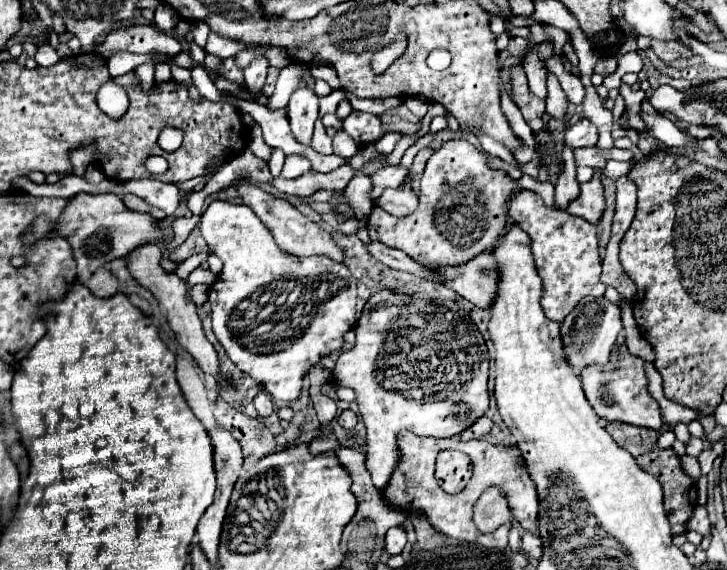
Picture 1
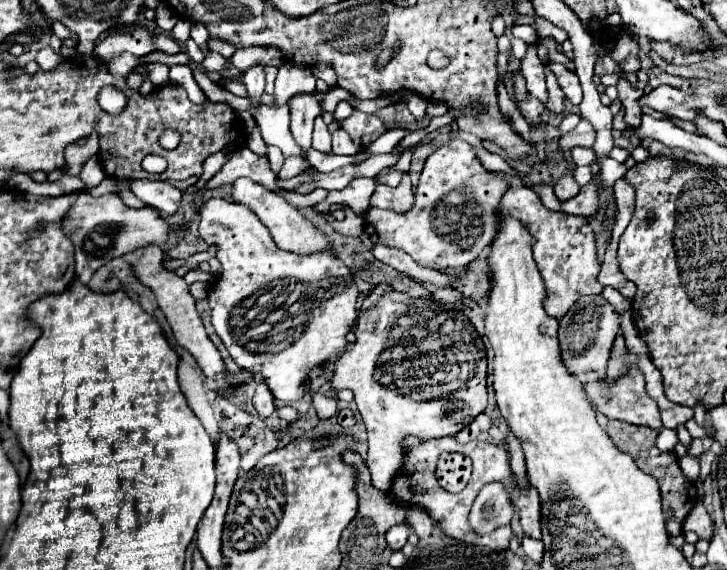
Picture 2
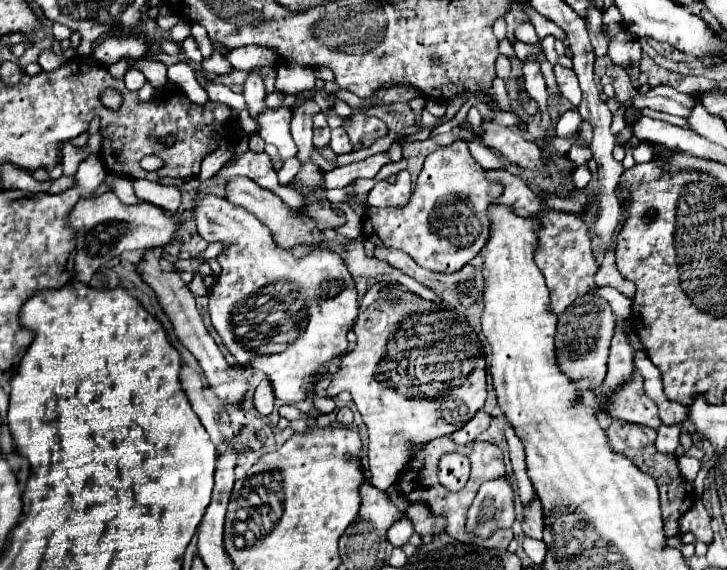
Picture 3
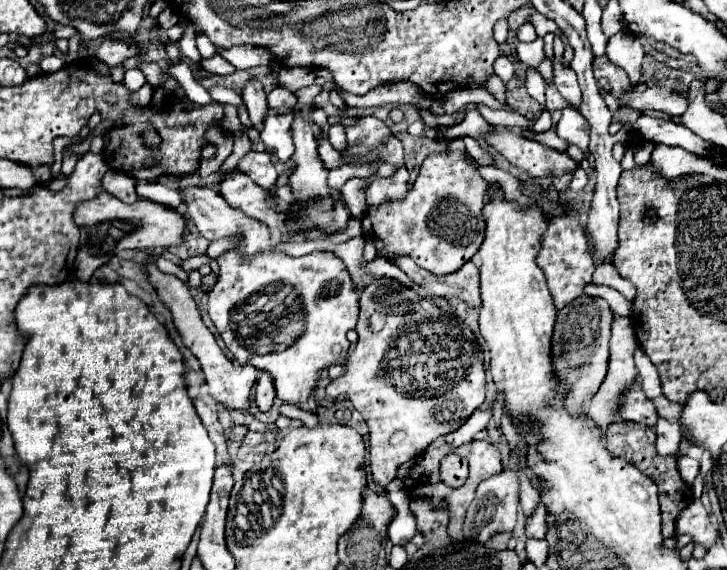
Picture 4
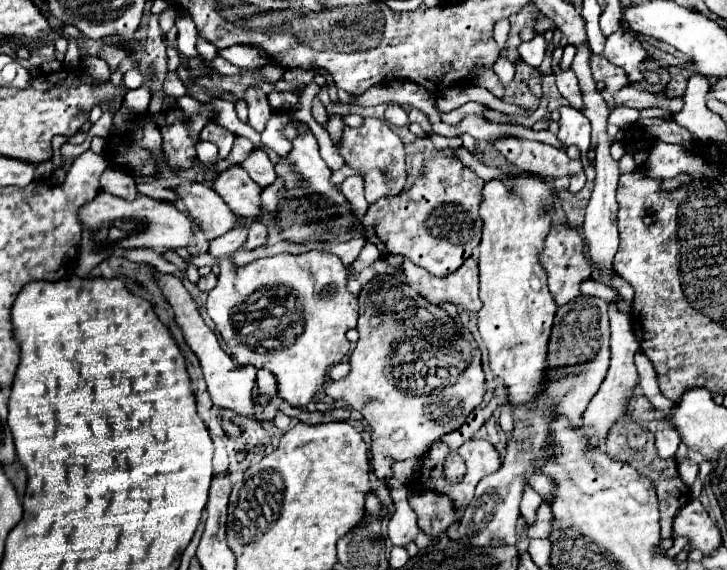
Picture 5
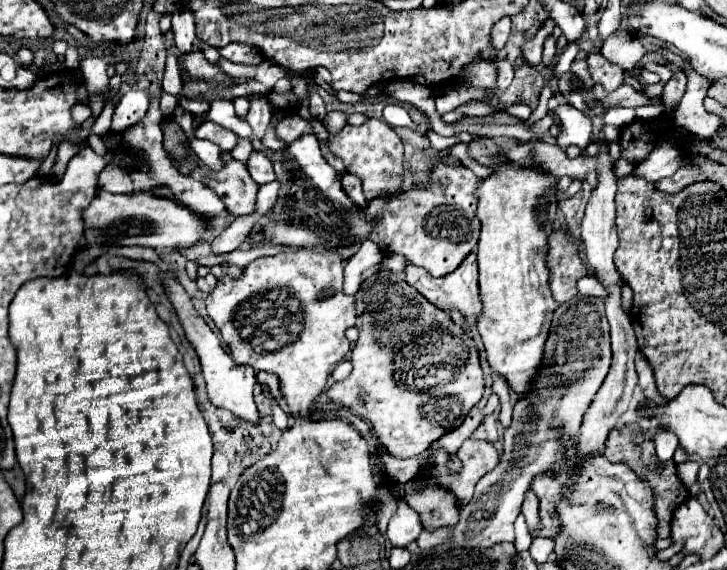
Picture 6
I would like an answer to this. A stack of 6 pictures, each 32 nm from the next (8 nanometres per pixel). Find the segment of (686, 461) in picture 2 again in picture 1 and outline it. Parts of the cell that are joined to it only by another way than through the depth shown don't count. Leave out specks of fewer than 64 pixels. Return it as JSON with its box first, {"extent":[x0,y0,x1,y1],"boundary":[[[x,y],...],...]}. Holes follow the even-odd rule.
{"extent":[680,456,700,480],"boundary":[[[682,456],[682,458],[680,458],[680,462],[682,462],[682,470],[684,470],[690,478],[694,478],[694,480],[698,480],[698,478],[700,478],[700,464],[698,464],[698,458]]]}

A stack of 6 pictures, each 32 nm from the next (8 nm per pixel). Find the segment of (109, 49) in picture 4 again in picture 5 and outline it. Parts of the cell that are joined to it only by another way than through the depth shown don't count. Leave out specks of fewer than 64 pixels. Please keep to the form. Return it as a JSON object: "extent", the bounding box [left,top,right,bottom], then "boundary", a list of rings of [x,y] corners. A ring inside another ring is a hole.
{"extent":[100,46,126,70],"boundary":[[[102,46],[102,50],[100,50],[100,58],[104,58],[108,64],[110,64],[110,70],[116,70],[118,68],[118,64],[126,58],[126,50],[124,48],[120,48],[120,46]]]}

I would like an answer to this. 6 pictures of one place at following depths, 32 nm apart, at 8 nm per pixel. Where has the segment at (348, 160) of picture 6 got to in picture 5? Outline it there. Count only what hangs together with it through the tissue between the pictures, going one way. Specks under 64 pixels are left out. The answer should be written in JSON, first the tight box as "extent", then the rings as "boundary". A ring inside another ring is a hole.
{"extent":[334,118,406,204],"boundary":[[[366,118],[362,126],[350,128],[346,126],[342,132],[340,142],[334,144],[338,154],[344,158],[344,162],[362,172],[364,178],[364,192],[366,200],[372,204],[382,196],[396,196],[404,190],[406,182],[406,170],[404,170],[404,144],[398,138],[398,134],[378,118]]]}

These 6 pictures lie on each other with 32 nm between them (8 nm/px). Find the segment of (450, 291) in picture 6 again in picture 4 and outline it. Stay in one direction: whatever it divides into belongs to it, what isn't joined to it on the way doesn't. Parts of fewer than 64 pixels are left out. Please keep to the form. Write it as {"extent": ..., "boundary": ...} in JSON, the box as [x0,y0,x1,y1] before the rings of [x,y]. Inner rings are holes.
{"extent":[386,254,480,308],"boundary":[[[386,254],[388,260],[394,260],[396,266],[400,266],[406,276],[426,290],[430,294],[428,300],[436,298],[458,298],[466,302],[470,308],[480,308],[480,294],[478,294],[478,268],[472,260],[468,260],[460,270],[446,274],[446,276],[434,276],[428,270],[416,266],[408,256],[400,254]]]}

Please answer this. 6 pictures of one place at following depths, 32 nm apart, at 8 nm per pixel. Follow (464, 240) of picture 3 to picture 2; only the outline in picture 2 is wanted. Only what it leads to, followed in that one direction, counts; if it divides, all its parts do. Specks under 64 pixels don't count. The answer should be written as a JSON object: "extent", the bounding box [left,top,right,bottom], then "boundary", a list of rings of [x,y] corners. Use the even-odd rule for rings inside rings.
{"extent":[364,140,504,272],"boundary":[[[452,140],[428,156],[414,190],[412,208],[402,214],[370,208],[364,216],[364,232],[374,244],[404,250],[420,266],[438,272],[460,270],[492,242],[492,234],[496,234],[492,210],[500,208],[500,194],[504,194],[504,180],[478,162],[468,142]]]}

